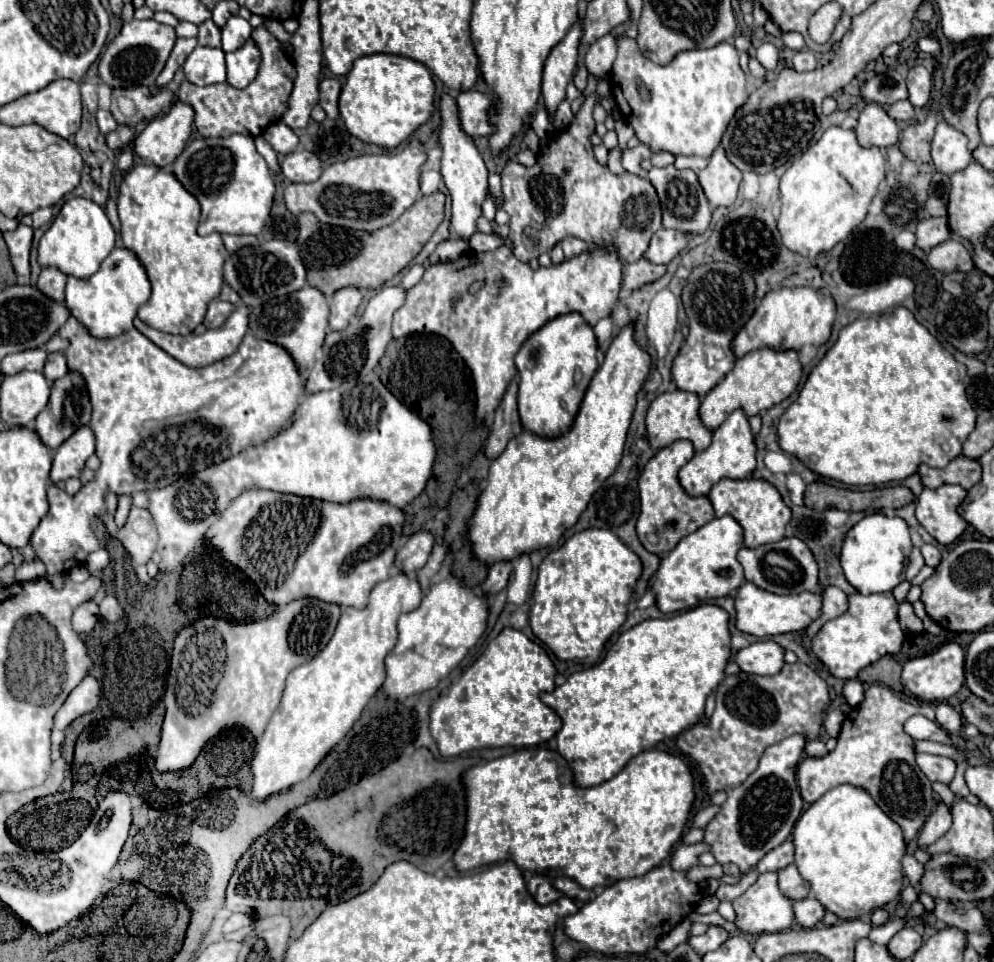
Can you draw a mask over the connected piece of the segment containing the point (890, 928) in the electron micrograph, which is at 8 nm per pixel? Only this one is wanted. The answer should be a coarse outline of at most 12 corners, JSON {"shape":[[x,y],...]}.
{"shape":[[905,918],[873,926],[869,940],[887,944],[905,926]]}

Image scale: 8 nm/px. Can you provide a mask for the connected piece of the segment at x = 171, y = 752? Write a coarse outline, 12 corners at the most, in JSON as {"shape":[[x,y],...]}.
{"shape":[[337,604],[255,622],[209,614],[171,654],[155,768],[259,738],[287,674],[327,646]]}

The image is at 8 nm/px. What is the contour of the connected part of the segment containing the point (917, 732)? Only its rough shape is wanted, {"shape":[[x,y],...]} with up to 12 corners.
{"shape":[[911,716],[905,732],[911,738],[949,744],[949,736],[925,716]]}

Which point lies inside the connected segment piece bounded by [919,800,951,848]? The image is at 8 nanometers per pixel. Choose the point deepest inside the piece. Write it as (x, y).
(939, 822)

